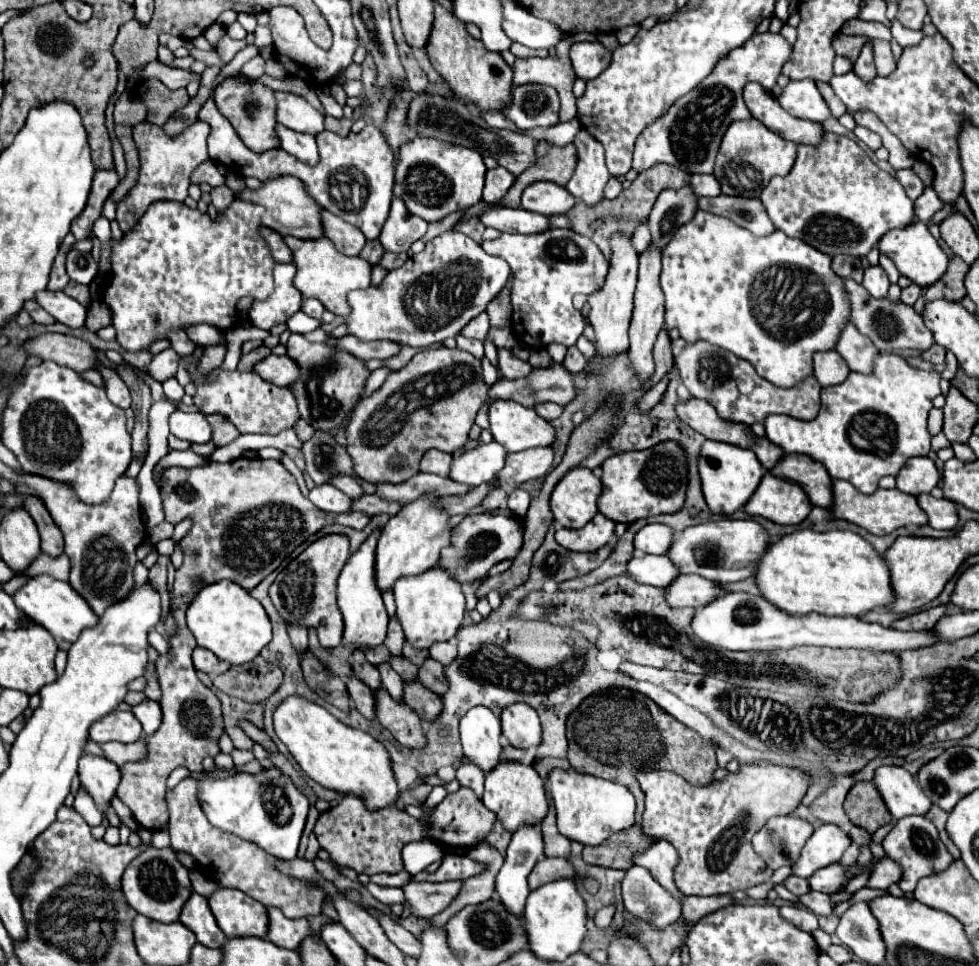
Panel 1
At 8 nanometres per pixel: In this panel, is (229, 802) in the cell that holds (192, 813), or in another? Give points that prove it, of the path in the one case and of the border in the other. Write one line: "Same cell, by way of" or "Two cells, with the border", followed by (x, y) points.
Two cells, with the border (199, 780), (200, 805), (208, 821), (214, 827), (228, 833), (233, 833), (242, 839), (254, 841), (265, 852), (284, 861)

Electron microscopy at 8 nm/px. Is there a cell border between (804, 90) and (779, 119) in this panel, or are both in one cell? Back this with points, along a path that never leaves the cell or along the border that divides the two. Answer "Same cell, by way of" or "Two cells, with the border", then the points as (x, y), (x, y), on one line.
Two cells, with the border (778, 98), (780, 105), (790, 115), (792, 115), (792, 117), (797, 117), (808, 121), (815, 121), (822, 124)

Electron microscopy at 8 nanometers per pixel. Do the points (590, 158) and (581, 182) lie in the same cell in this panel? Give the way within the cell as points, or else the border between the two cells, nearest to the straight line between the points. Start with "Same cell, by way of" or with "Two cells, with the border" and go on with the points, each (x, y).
Same cell, by way of (592, 172)

